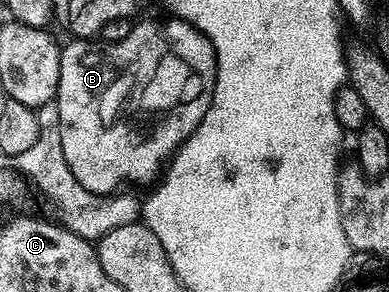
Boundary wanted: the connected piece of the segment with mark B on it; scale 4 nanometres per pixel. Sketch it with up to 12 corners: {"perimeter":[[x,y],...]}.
{"perimeter":[[186,20],[61,48],[71,174],[156,181],[211,106],[217,59]]}

